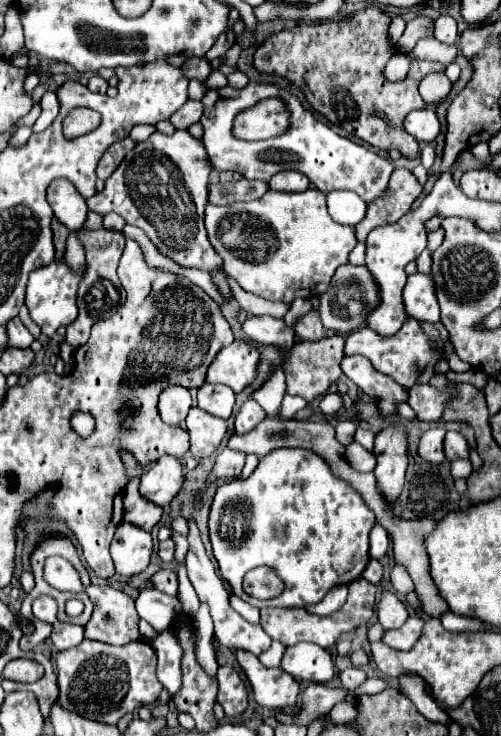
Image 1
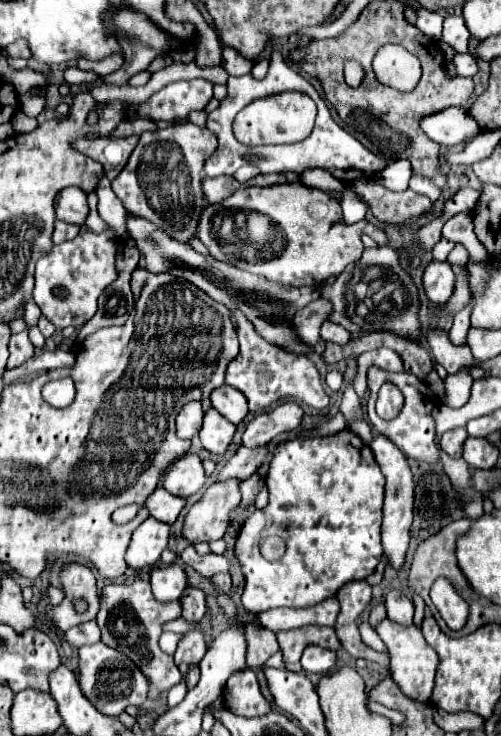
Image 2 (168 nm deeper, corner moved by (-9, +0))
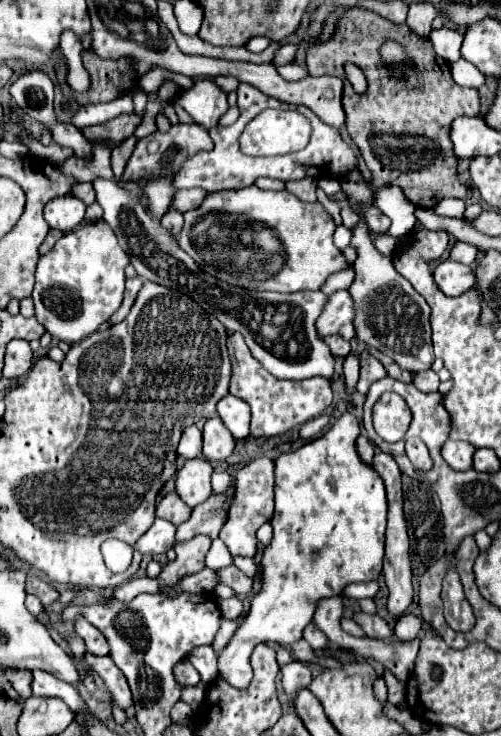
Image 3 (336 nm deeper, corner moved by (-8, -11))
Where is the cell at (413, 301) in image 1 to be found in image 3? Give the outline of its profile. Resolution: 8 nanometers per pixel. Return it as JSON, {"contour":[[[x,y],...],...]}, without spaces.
{"contour":[[[453,260],[439,262],[439,266],[433,272],[433,278],[439,290],[451,298],[465,294],[475,284],[475,272],[471,270],[471,266],[465,266]]]}

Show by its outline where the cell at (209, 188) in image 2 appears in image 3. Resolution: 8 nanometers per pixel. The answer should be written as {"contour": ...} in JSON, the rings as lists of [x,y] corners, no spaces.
{"contour":[[[193,188],[193,190],[177,190],[175,194],[175,200],[173,200],[173,206],[181,212],[189,212],[193,208],[199,208],[201,206],[201,200],[205,200],[209,192],[203,190],[203,188]]]}

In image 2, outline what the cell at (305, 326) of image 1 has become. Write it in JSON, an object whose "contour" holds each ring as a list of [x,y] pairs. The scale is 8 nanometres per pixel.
{"contour":[[[326,321],[326,325],[322,325],[322,339],[324,341],[332,341],[332,343],[348,343],[350,341],[350,333],[342,327],[342,325],[336,325],[332,321]]]}

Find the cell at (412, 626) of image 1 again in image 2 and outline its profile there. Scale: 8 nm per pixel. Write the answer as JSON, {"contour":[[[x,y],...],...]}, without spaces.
{"contour":[[[388,617],[376,625],[376,633],[380,639],[386,643],[388,653],[390,653],[390,675],[392,679],[400,685],[400,689],[408,695],[414,697],[416,701],[428,701],[432,687],[434,687],[434,675],[438,669],[438,653],[424,641],[420,627],[410,625],[402,627]]]}

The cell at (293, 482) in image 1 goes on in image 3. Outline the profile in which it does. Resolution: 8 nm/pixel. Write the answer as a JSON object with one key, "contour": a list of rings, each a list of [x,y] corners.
{"contour":[[[345,412],[321,438],[315,438],[295,452],[281,454],[275,460],[273,538],[261,554],[261,590],[253,596],[249,612],[243,616],[229,644],[217,658],[217,676],[227,684],[241,690],[249,686],[249,680],[253,678],[249,658],[257,644],[273,640],[281,646],[291,646],[301,640],[301,630],[313,620],[319,600],[343,594],[345,586],[353,582],[379,578],[385,554],[387,498],[381,476],[357,454],[357,436],[359,422],[351,412]]]}

